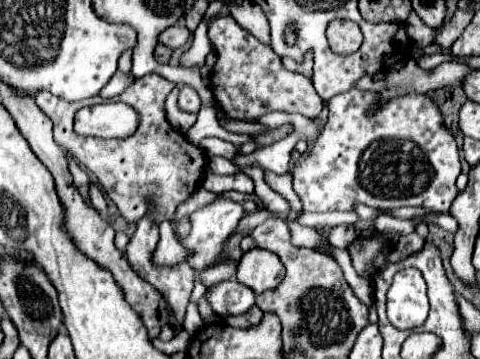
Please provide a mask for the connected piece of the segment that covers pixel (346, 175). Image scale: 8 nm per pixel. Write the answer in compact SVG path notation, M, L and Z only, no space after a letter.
M353 88L329 100L329 120L323 126L323 132L313 142L309 156L293 170L293 190L301 200L303 212L353 212L355 204L383 210L401 206L429 208L433 212L449 210L453 198L457 196L455 180L457 166L461 166L461 162L455 138L445 128L437 106L423 94L407 94L377 106L377 96L377 92L363 92Z

